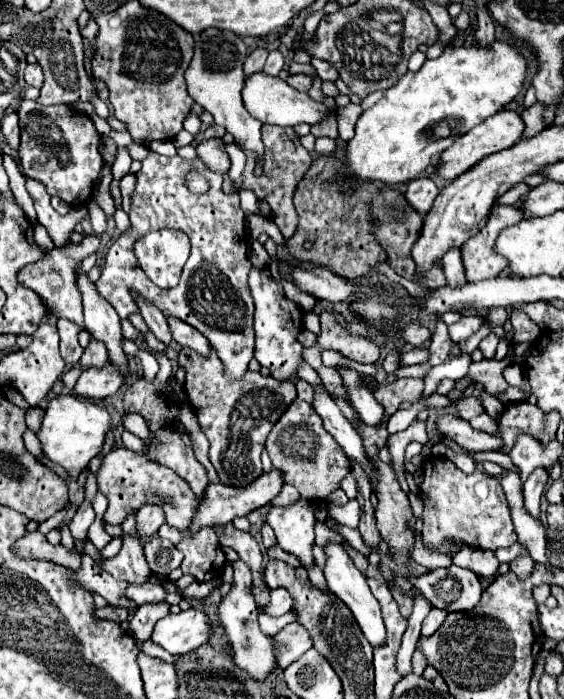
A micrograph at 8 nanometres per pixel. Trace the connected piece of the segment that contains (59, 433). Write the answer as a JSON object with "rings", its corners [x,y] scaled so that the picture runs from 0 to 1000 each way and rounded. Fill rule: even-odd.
{"rings":[[[106,564],[85,575],[74,609],[64,624],[74,638],[74,652],[89,661],[106,664],[128,687],[138,687],[142,675],[181,644],[184,624],[191,615],[195,615],[195,592],[188,589],[188,584],[160,572],[138,569],[131,564]]]}

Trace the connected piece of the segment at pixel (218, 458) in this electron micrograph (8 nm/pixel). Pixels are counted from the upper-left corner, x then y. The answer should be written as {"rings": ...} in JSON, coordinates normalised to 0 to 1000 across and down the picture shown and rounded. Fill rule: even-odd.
{"rings":[[[323,498],[316,509],[330,529],[326,561],[351,595],[351,607],[372,629],[372,661],[401,695],[440,695],[465,678],[461,649],[482,609],[507,589],[511,578],[525,572],[521,546],[496,546],[461,532],[440,532],[429,544],[408,546],[394,535],[394,521],[383,504],[358,512],[337,498]]]}

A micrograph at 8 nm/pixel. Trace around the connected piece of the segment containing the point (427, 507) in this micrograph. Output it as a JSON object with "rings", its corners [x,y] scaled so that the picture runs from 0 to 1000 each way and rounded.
{"rings":[[[759,652],[752,658],[745,710],[752,715],[748,775],[759,787],[777,787],[791,773],[809,773],[837,784],[865,781],[869,787],[897,784],[918,775],[901,715],[887,698],[887,690],[862,675],[840,675],[830,681],[787,652]]]}

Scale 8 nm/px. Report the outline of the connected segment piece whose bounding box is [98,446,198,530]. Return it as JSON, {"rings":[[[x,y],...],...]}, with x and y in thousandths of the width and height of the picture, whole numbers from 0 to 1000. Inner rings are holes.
{"rings":[[[220,638],[202,641],[184,652],[181,667],[174,672],[174,701],[191,712],[191,730],[184,735],[188,750],[216,750],[223,735],[245,730],[259,718],[273,718],[291,727],[294,747],[301,753],[312,753],[316,758],[333,758],[337,744],[344,738],[344,727],[351,721],[330,687],[319,687],[319,681],[305,678],[298,667],[280,667],[259,652],[238,649]]]}

